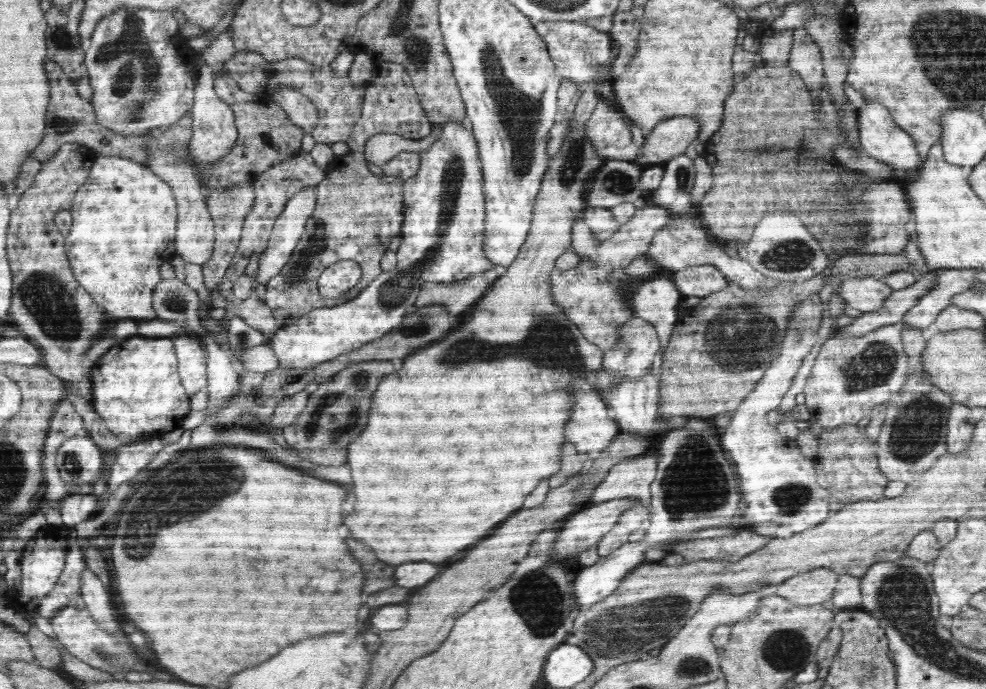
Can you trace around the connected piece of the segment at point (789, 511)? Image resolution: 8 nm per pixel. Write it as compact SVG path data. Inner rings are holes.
M812 294L808 300L800 302L794 312L788 318L788 330L784 336L784 342L778 348L778 356L772 360L770 368L765 370L764 376L757 382L756 388L747 394L742 404L738 406L736 414L731 418L731 423L727 426L724 433L722 446L728 452L728 459L732 462L737 480L739 481L740 492L746 500L748 506L742 510L743 517L754 528L758 535L768 536L770 538L791 538L794 534L800 534L806 530L814 528L825 522L830 515L830 492L822 490L816 484L816 464L815 459L804 456L800 447L794 439L784 438L776 427L768 424L766 414L770 410L779 408L781 398L791 387L793 378L797 375L802 361L811 353L812 347L818 342L818 331L822 316L822 306L818 294Z

